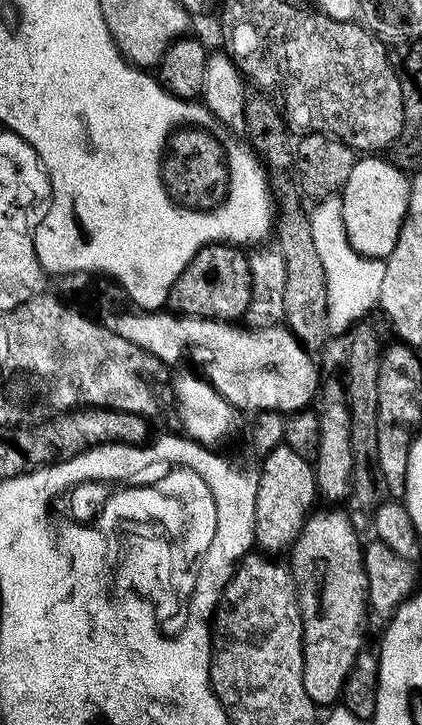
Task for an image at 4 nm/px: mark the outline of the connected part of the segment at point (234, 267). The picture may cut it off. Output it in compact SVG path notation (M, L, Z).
M207 244L200 248L186 266L184 273L176 279L174 300L180 303L179 311L189 316L199 316L205 320L227 320L240 322L244 315L249 315L252 308L252 275L248 265L248 256L239 247L227 244Z

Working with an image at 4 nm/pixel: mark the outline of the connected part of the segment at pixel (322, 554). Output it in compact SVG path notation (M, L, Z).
M328 510L332 512L313 511L308 517L306 526L302 530L302 534L296 539L296 543L290 549L290 567L294 578L296 579L296 589L298 590L298 598L300 599L300 609L302 610L302 626L304 627L304 673L302 674L302 686L306 686L306 694L310 694L312 703L317 706L332 706L340 700L340 691L346 682L346 678L350 674L350 670L354 666L354 662L358 658L358 654L365 651L364 644L364 627L370 621L370 609L368 607L368 579L366 578L366 570L364 569L364 550L362 547L362 539L356 533L356 528L352 525L352 520L344 512L336 512L340 510Z

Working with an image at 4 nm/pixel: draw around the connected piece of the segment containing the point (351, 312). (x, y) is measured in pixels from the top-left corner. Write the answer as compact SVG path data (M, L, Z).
M339 195L326 196L315 201L316 209L311 209L310 219L314 246L318 249L318 258L322 262L322 270L326 270L326 288L328 290L328 327L333 333L347 333L353 326L361 323L364 316L380 303L382 280L386 278L386 263L369 256L358 254L354 246L350 246L350 238L346 234L346 222L342 222L342 202Z

